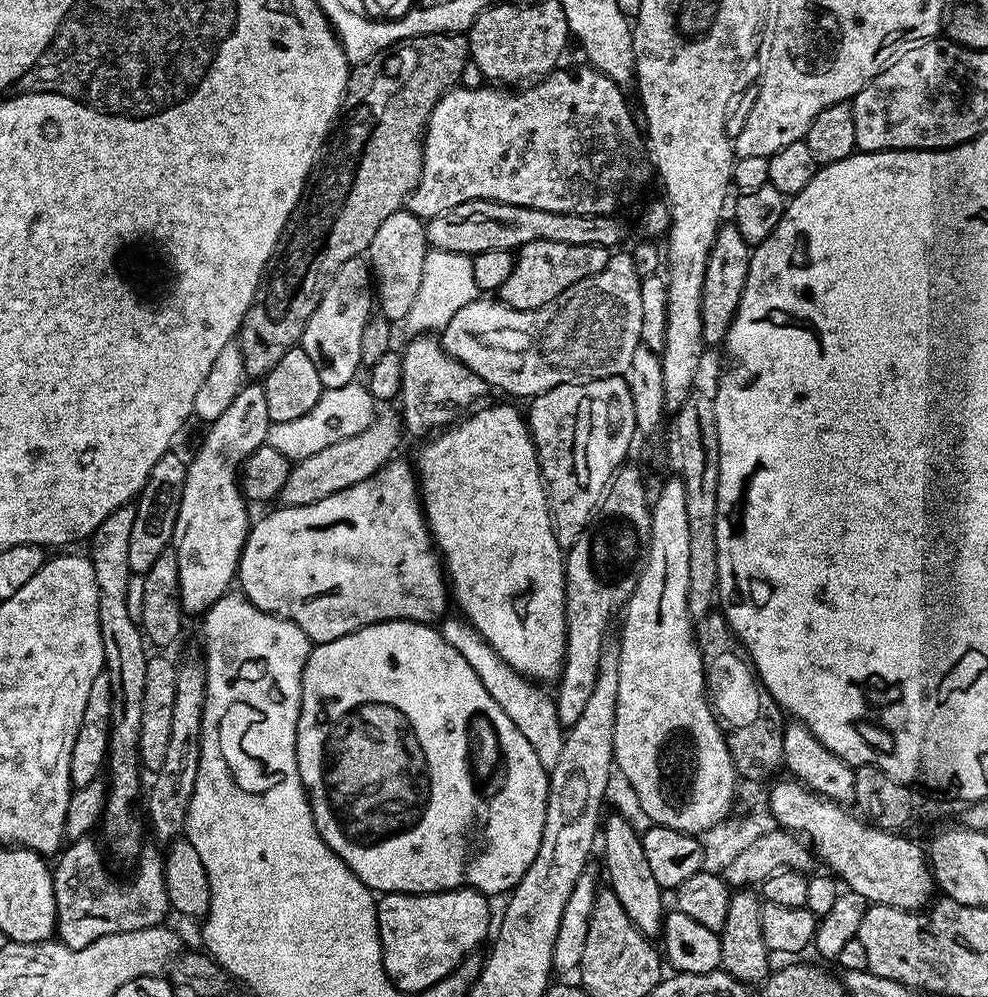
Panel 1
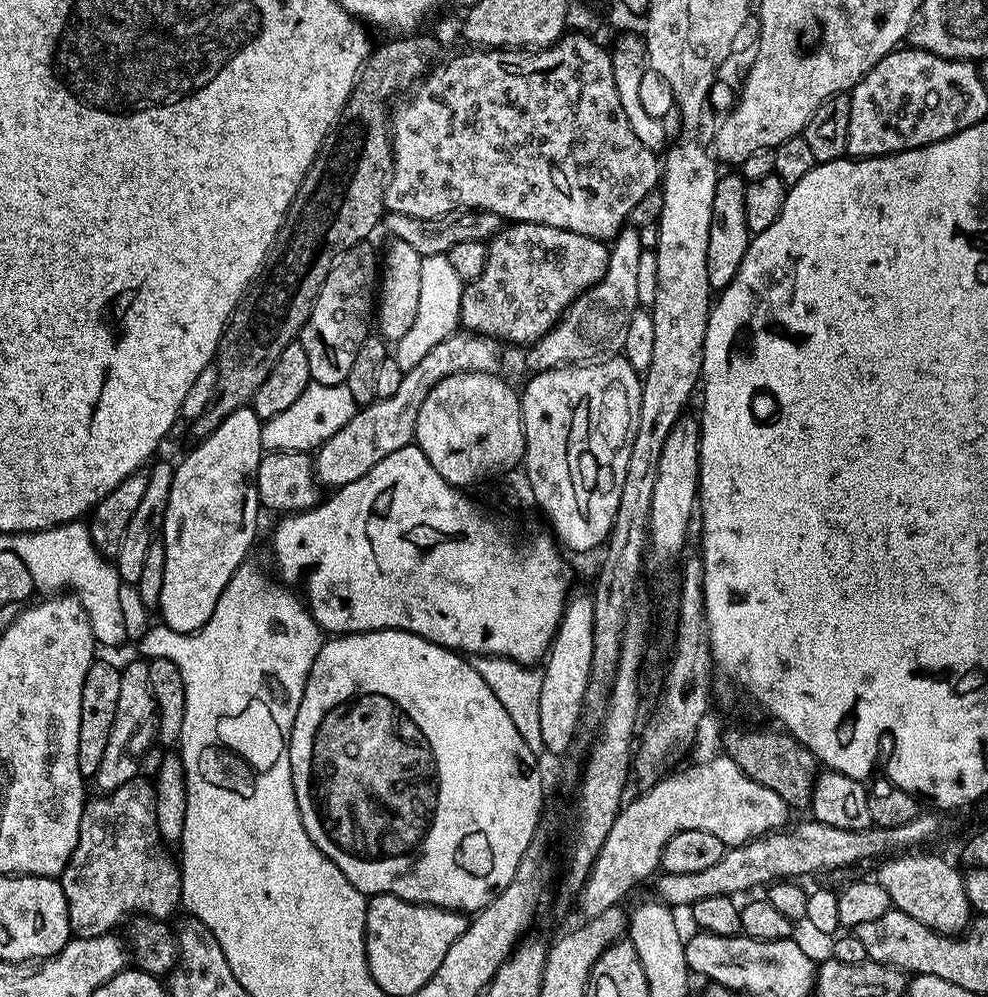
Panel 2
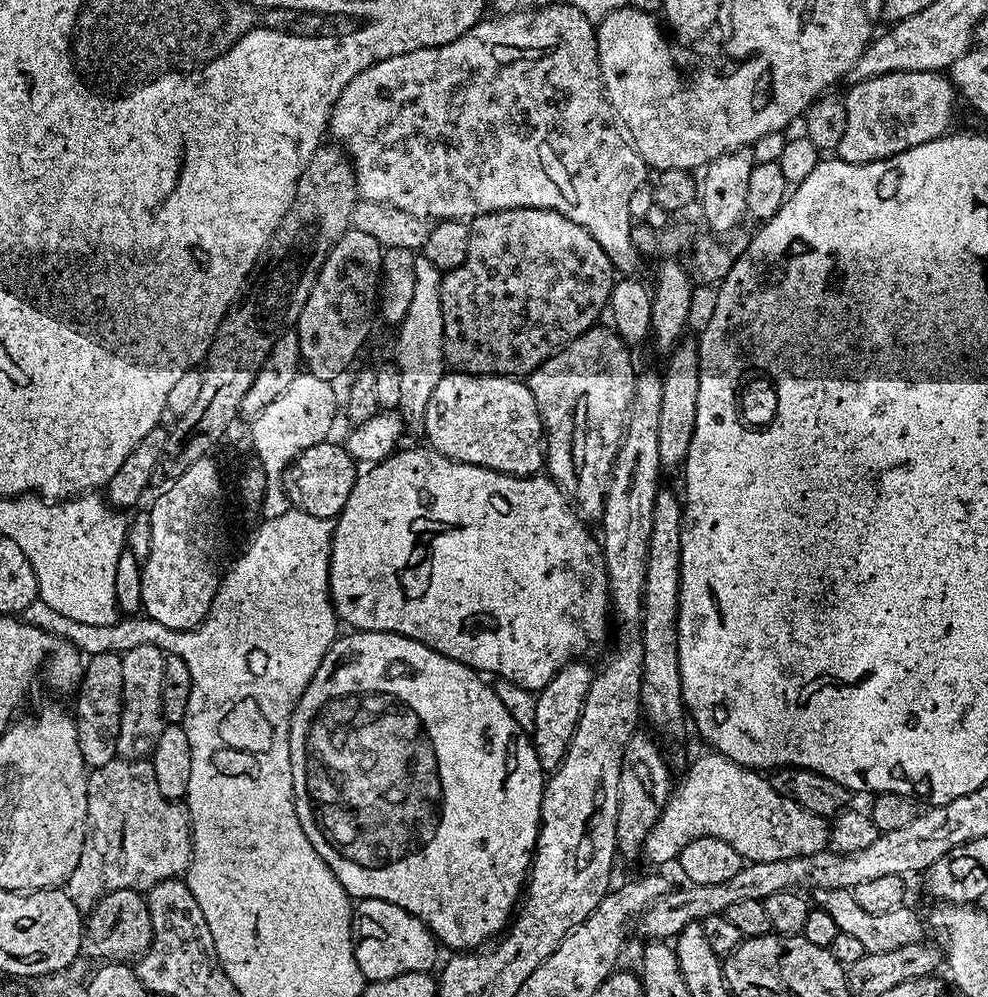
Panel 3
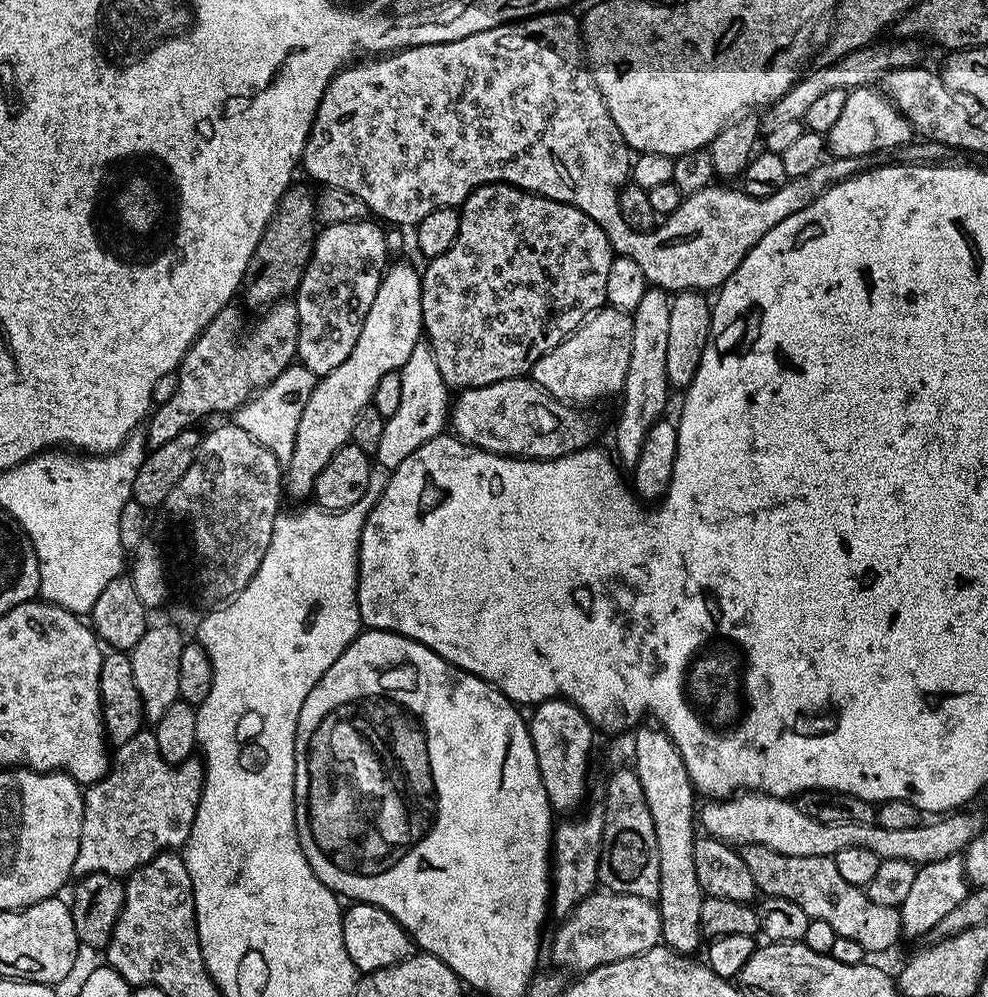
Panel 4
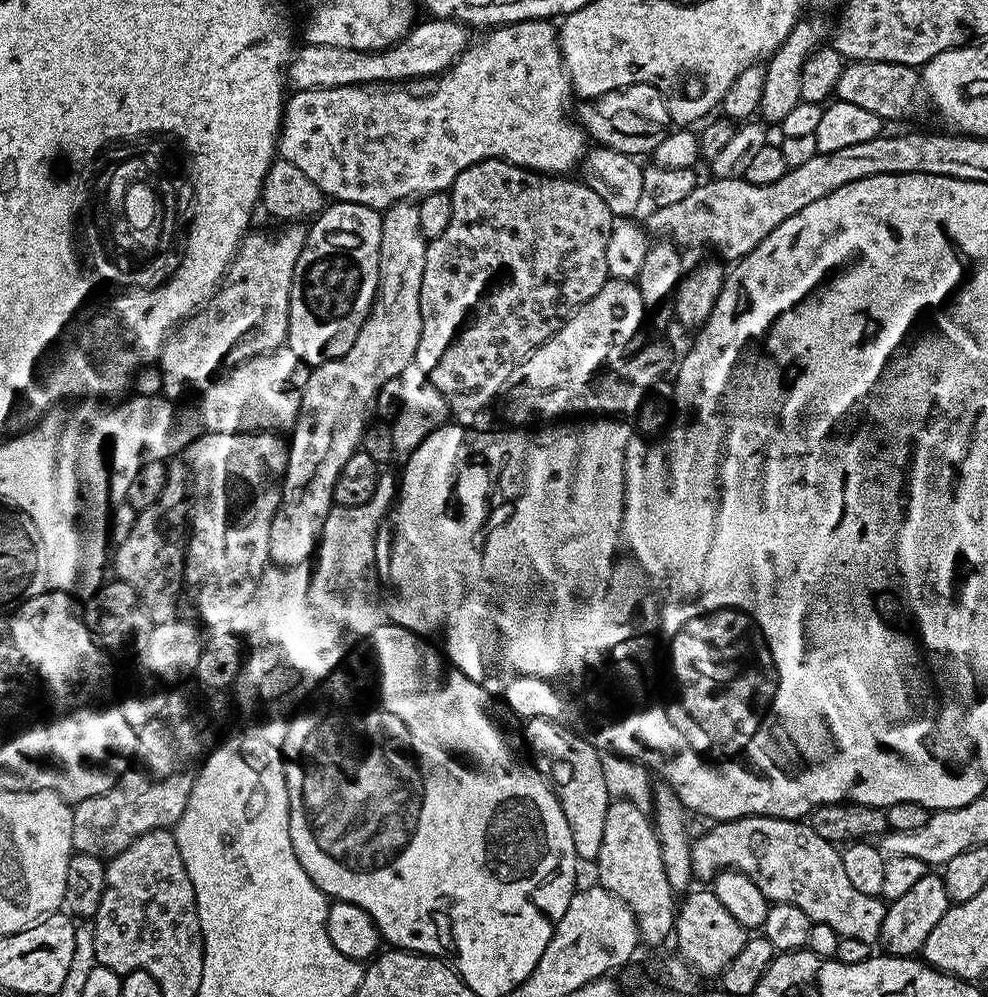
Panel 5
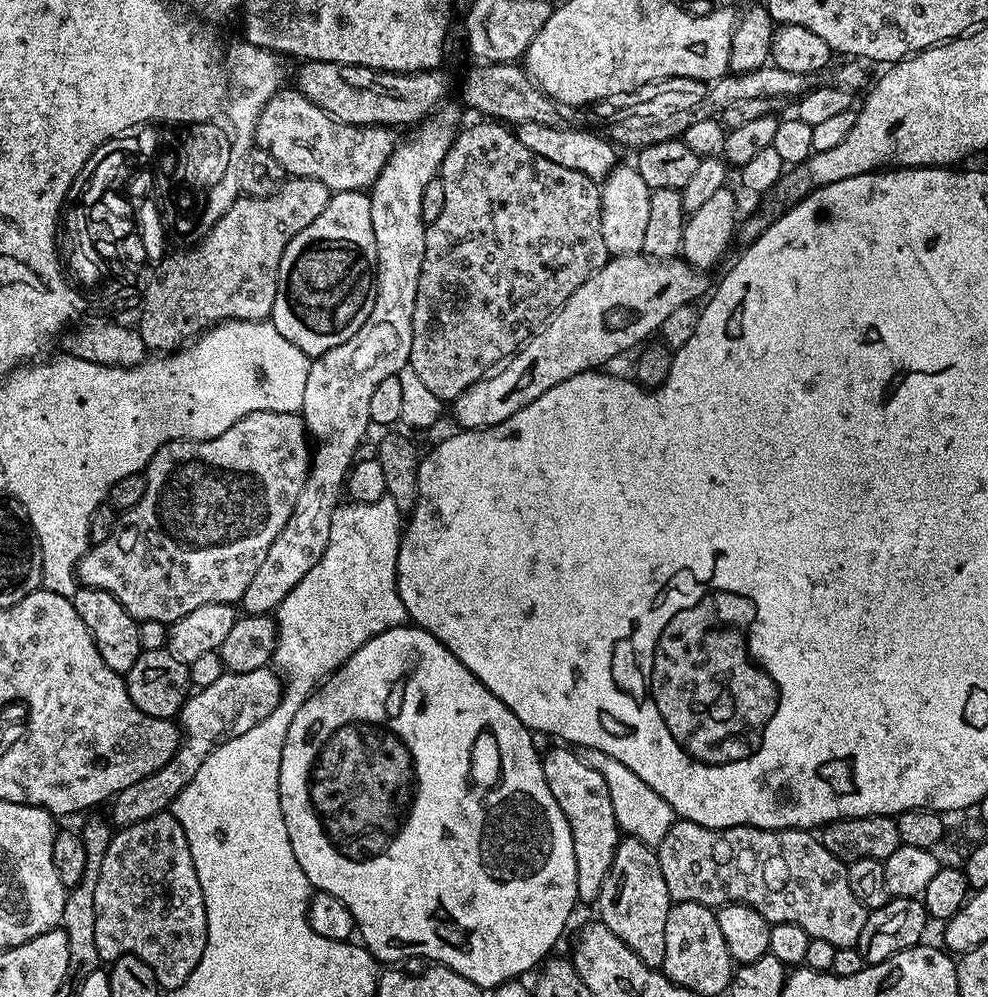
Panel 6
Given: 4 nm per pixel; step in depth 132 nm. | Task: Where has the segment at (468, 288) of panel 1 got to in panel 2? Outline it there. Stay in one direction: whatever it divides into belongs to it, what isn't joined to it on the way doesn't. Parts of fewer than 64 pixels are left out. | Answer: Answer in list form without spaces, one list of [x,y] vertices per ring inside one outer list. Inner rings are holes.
[[[447,255],[423,256],[420,266],[420,299],[417,315],[409,331],[395,341],[393,356],[398,366],[409,372],[426,358],[430,350],[457,331],[460,321],[461,290],[464,282],[451,267]]]

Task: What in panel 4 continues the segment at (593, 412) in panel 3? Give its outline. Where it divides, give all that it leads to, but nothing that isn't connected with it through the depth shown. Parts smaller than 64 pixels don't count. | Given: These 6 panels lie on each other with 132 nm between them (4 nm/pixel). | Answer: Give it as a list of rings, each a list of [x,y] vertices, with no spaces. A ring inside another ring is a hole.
[[[605,306],[599,312],[592,313],[580,329],[567,336],[554,350],[550,350],[532,367],[530,376],[541,388],[545,388],[555,400],[565,401],[573,406],[588,406],[591,400],[599,396],[612,396],[621,391],[626,378],[626,366],[630,366],[630,330],[632,317],[627,312]]]

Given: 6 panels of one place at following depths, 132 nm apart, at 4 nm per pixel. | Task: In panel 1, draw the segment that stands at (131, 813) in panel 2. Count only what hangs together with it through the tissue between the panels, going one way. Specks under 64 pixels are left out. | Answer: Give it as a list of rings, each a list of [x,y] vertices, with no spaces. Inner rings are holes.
[[[92,838],[71,841],[59,853],[60,861],[52,868],[56,903],[55,935],[59,943],[67,948],[90,946],[90,942],[106,934],[159,928],[167,921],[164,919],[170,916],[161,849],[148,846],[141,851],[134,864],[136,873],[132,880],[112,880],[100,857],[101,845],[97,844]]]

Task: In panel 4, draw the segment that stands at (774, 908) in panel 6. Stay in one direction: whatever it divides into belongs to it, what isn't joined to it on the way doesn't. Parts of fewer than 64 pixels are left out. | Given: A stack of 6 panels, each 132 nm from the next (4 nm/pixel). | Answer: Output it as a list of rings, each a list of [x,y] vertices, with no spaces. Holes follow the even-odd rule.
[[[761,844],[743,845],[742,855],[746,866],[750,866],[750,874],[754,874],[757,889],[764,896],[781,896],[798,902],[802,906],[802,910],[806,910],[809,920],[827,922],[835,930],[837,936],[850,938],[854,942],[860,943],[865,953],[884,952],[902,940],[899,908],[878,906],[878,902],[870,902],[865,889],[850,886],[850,882],[846,882],[846,878],[842,878],[842,874],[838,874],[838,866],[833,857],[810,856],[800,858],[790,854],[778,854],[778,850],[770,850]]]

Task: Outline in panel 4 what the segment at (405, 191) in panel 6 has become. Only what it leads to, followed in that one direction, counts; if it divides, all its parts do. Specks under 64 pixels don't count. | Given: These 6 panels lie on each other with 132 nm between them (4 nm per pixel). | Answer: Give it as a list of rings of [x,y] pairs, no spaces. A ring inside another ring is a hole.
[[[389,263],[380,278],[378,294],[374,294],[370,314],[366,314],[366,322],[362,322],[362,330],[358,334],[358,342],[354,342],[354,350],[350,350],[346,362],[334,366],[330,374],[317,379],[310,394],[310,402],[306,402],[302,418],[298,418],[294,454],[286,465],[286,479],[282,484],[287,495],[289,492],[296,500],[309,499],[312,496],[322,466],[326,466],[326,462],[334,458],[334,454],[343,444],[351,441],[358,414],[372,403],[374,386],[378,386],[378,382],[386,374],[399,372],[416,344],[421,343],[424,319],[420,277],[421,273],[417,269],[415,272],[408,264]]]

